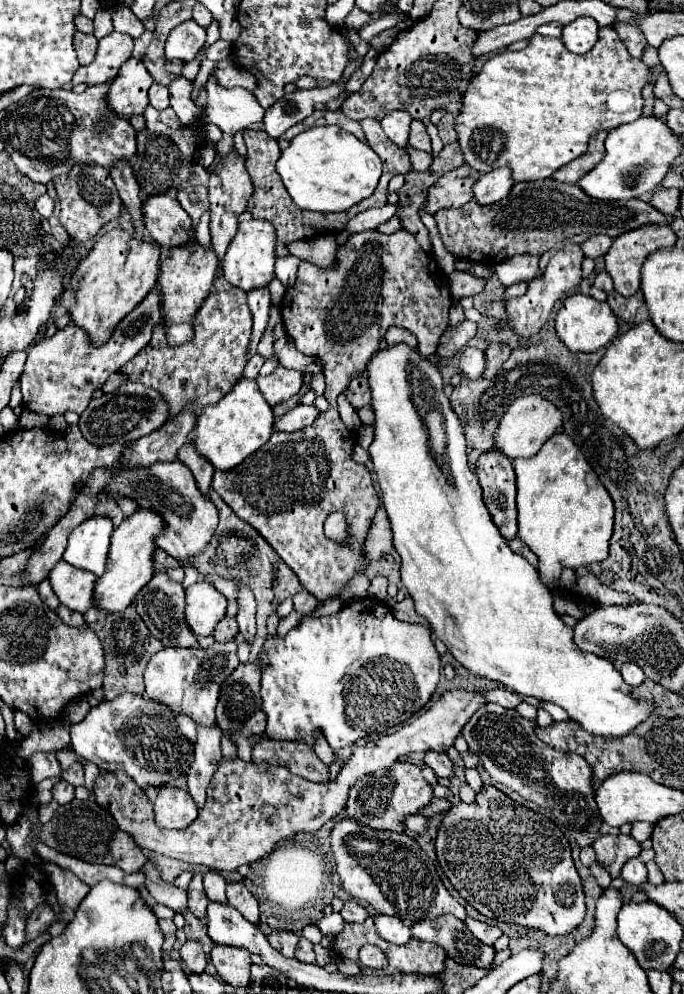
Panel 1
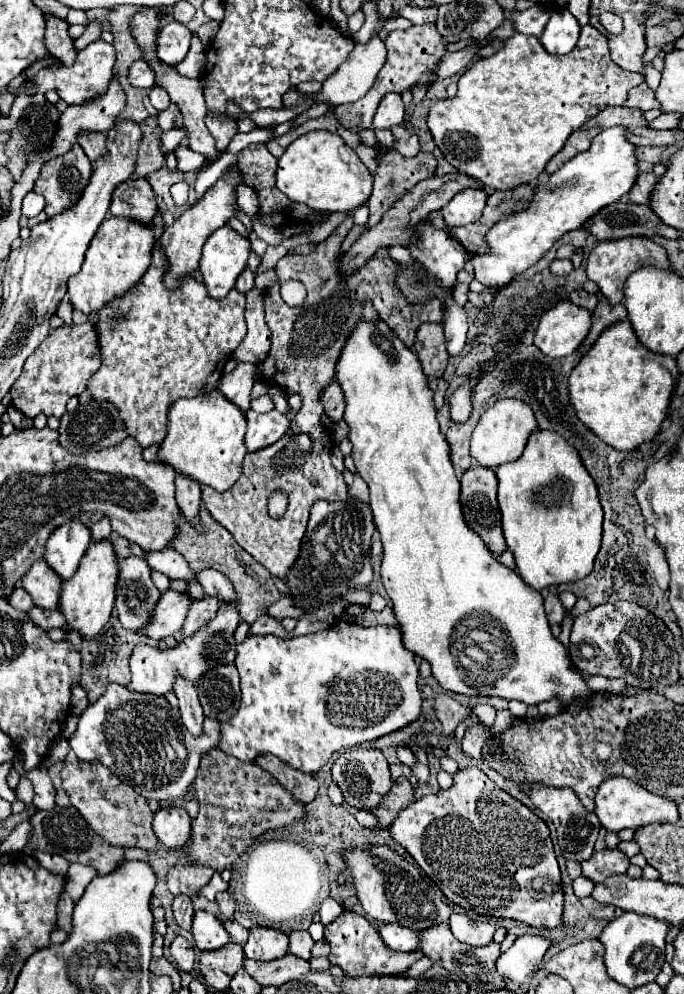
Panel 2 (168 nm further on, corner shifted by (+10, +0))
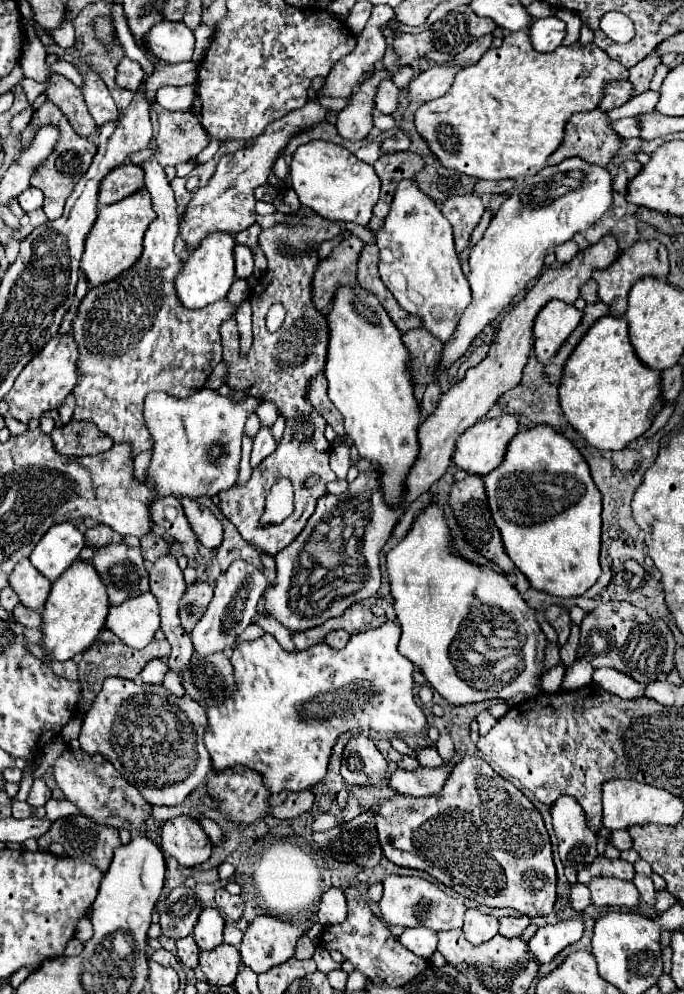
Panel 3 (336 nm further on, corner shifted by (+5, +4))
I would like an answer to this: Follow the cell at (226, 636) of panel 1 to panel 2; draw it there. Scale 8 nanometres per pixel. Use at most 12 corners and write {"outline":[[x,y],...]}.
{"outline":[[216,597],[192,601],[182,635],[196,633],[218,609]]}

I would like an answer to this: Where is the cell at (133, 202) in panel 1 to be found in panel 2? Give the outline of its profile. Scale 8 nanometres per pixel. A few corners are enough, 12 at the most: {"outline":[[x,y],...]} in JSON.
{"outline":[[80,131],[78,145],[90,161],[104,153],[106,135]]}

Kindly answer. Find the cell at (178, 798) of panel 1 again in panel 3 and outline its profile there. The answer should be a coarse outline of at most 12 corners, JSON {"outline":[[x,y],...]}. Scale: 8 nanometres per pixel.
{"outline":[[189,815],[171,817],[161,847],[185,867],[205,863],[211,841]]}

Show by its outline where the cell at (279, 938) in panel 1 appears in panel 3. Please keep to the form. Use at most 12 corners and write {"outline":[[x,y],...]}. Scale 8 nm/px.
{"outline":[[255,917],[239,945],[263,973],[293,957],[309,923]]}

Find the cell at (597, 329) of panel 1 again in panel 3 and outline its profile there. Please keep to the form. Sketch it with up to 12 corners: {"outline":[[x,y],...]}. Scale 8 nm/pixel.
{"outline":[[559,299],[541,309],[533,349],[547,363],[583,313]]}

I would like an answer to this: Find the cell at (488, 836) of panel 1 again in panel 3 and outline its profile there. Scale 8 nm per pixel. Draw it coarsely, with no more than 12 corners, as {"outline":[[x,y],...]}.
{"outline":[[481,757],[373,805],[383,855],[527,917],[555,909],[541,813]]}

